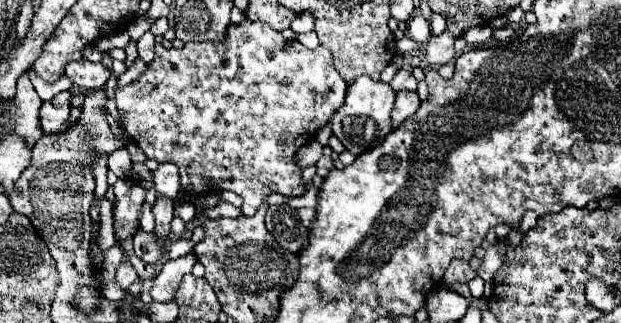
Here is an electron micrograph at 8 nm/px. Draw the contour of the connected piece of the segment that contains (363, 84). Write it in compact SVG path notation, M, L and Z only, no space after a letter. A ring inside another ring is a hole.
M366 75L358 77L352 85L348 85L344 103L330 119L332 133L342 141L346 151L350 151L354 155L362 155L362 153L374 149L378 145L378 141L382 141L392 131L390 113L392 113L394 97L396 97L396 93L390 85L386 85L382 81L372 81Z

